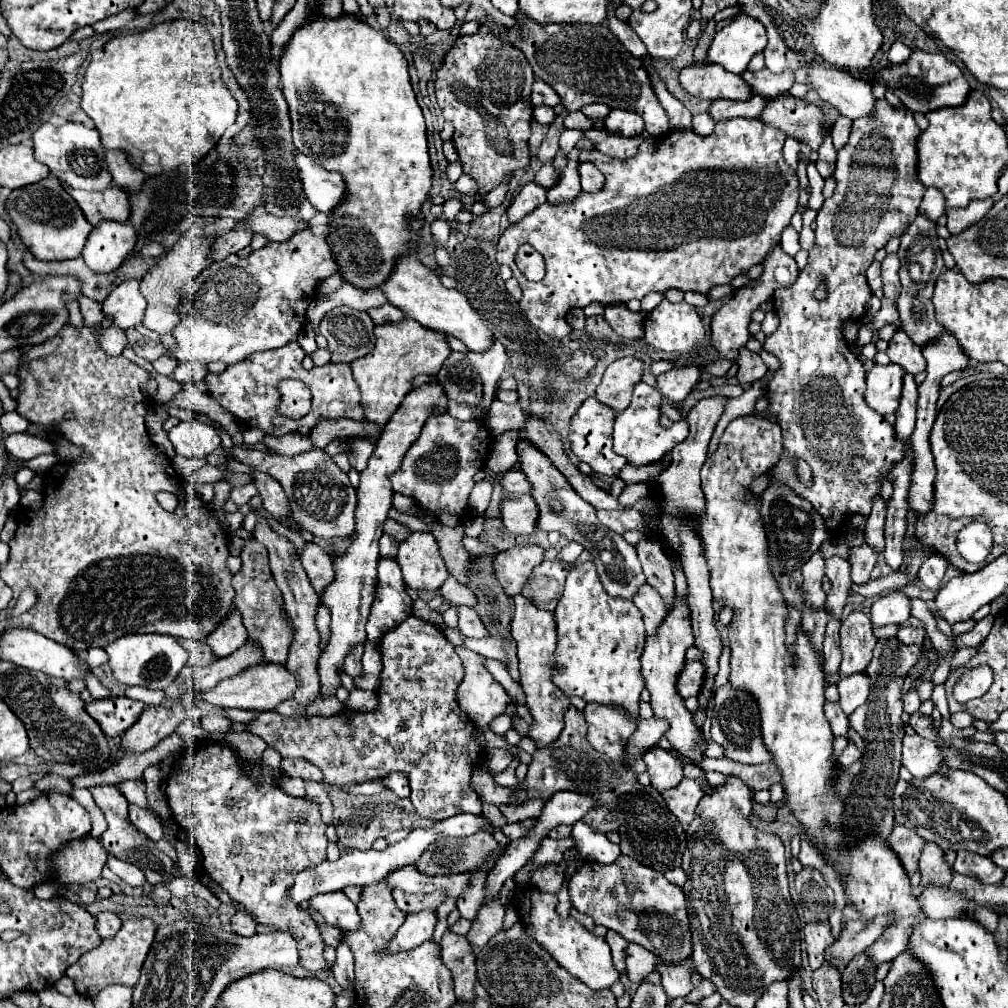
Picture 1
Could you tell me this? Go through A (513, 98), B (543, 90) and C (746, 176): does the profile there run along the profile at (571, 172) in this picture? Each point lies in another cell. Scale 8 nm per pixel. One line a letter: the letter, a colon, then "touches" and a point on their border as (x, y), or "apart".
A: apart
B: apart
C: touches (564, 203)

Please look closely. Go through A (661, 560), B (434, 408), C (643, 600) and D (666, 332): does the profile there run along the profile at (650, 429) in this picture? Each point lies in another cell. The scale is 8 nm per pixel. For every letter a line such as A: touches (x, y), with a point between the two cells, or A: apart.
A: apart
B: apart
C: apart
D: apart

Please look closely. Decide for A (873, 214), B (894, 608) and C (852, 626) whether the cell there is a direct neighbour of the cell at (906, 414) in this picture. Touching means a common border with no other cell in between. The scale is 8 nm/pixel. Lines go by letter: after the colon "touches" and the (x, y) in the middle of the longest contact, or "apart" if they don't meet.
A: touches (896, 436)
B: apart
C: apart

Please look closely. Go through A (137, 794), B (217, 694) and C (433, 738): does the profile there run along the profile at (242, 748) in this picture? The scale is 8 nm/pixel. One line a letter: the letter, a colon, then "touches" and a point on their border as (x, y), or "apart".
A: apart
B: apart
C: touches (257, 736)

